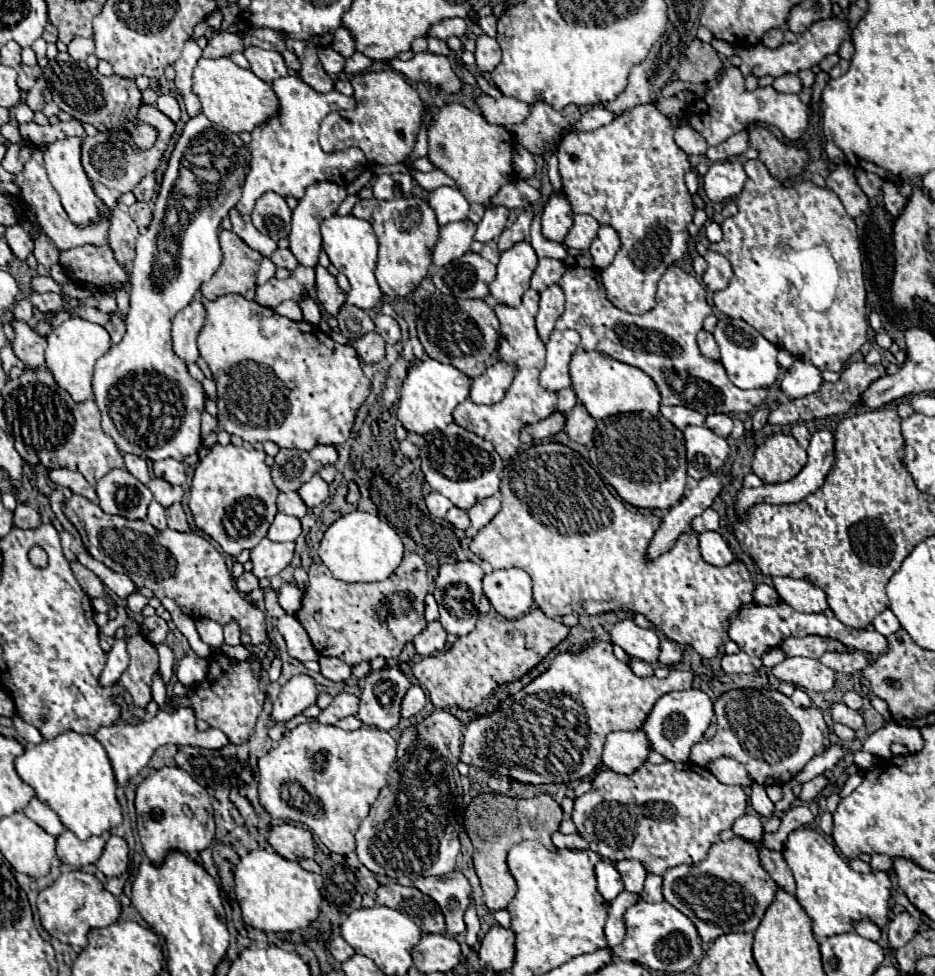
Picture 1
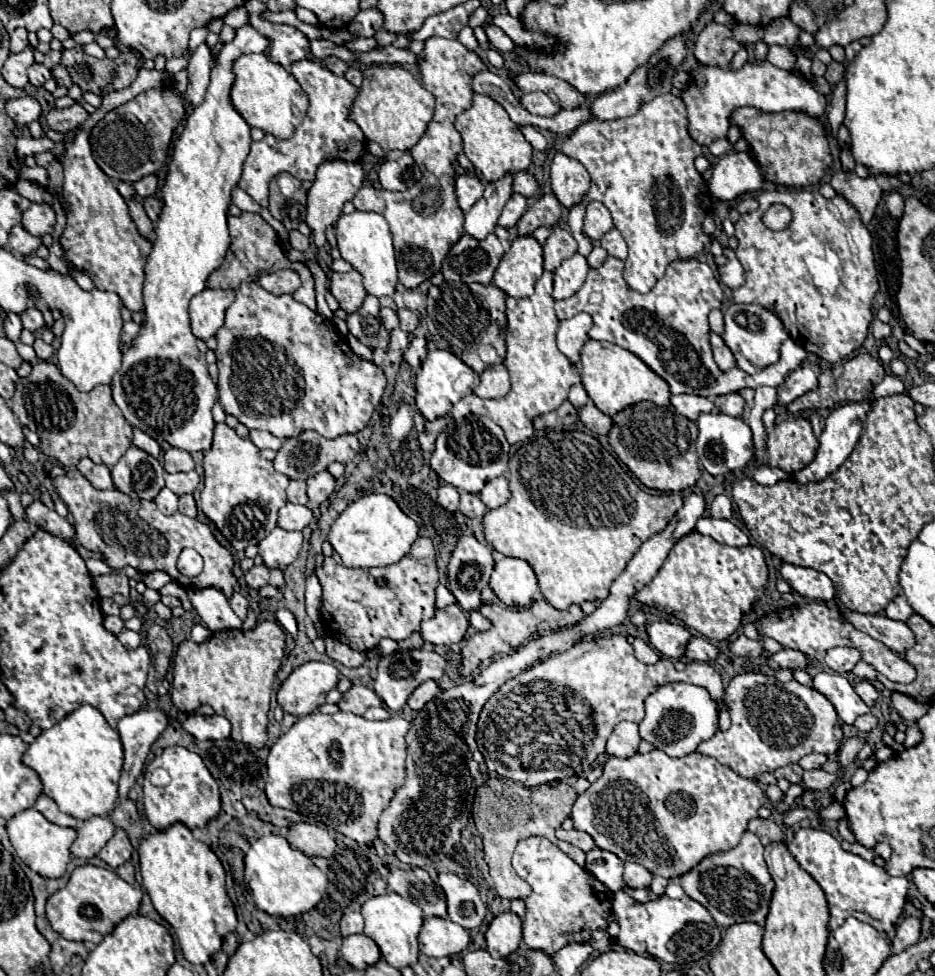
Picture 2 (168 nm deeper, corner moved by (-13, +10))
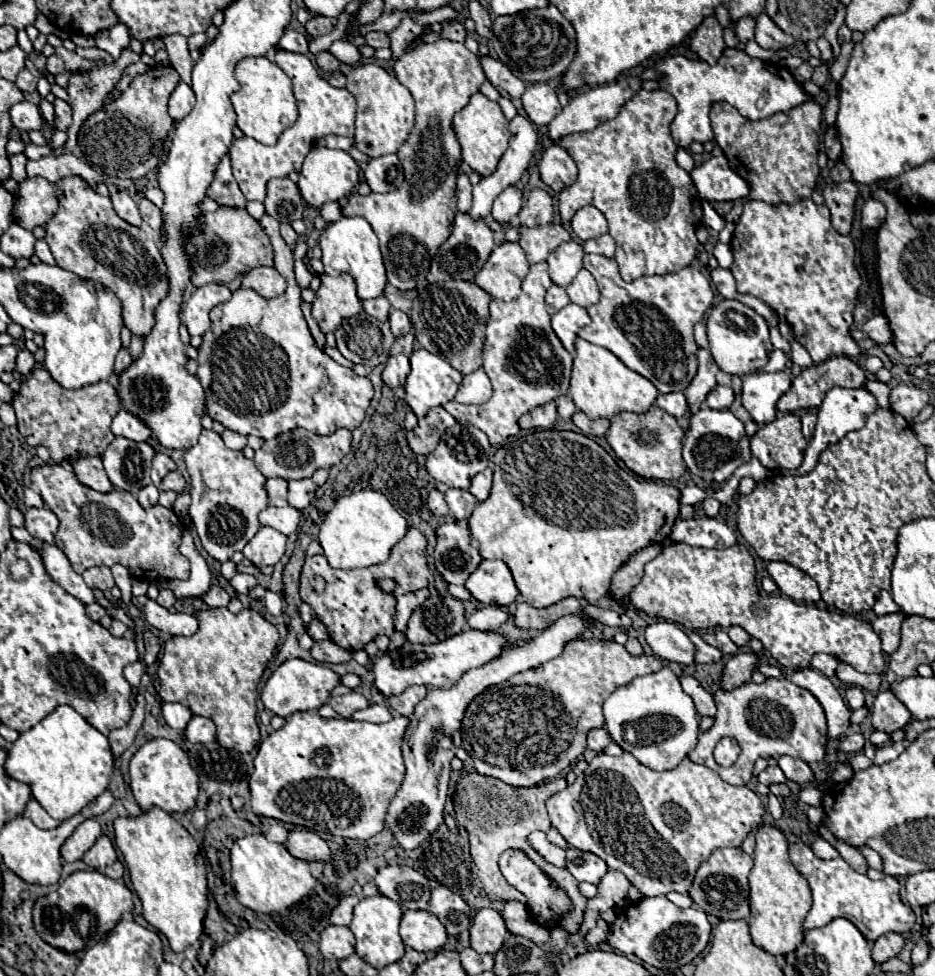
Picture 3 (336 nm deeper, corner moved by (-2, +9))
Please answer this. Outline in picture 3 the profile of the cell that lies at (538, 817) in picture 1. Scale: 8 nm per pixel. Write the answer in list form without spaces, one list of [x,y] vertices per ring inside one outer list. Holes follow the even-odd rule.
[[[468,773],[460,779],[456,793],[454,793],[454,811],[456,811],[456,819],[458,823],[468,831],[470,835],[470,851],[472,851],[472,859],[478,867],[478,877],[484,885],[486,895],[492,901],[522,901],[526,903],[526,897],[510,887],[510,883],[502,877],[500,869],[498,869],[498,857],[510,849],[510,847],[518,847],[522,851],[526,851],[532,859],[536,859],[542,869],[554,879],[554,885],[562,887],[570,899],[574,901],[574,911],[568,913],[562,921],[562,927],[568,933],[578,933],[580,931],[580,921],[584,921],[584,909],[588,907],[588,897],[580,893],[580,883],[568,873],[568,869],[564,867],[554,867],[552,863],[548,863],[540,853],[536,853],[530,845],[528,845],[528,835],[532,831],[548,831],[550,829],[550,817],[546,811],[546,799],[552,797],[552,793],[558,793],[566,787],[564,777],[560,777],[558,781],[550,781],[550,783],[542,783],[536,787],[512,787],[502,783],[500,779],[492,779],[492,777],[484,777],[480,773]]]

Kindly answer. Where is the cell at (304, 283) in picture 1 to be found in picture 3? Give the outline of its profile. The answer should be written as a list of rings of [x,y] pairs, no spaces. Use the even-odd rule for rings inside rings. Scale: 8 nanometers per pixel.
[[[254,267],[244,275],[242,287],[254,289],[262,297],[272,299],[272,297],[278,297],[284,293],[286,281],[274,267]]]

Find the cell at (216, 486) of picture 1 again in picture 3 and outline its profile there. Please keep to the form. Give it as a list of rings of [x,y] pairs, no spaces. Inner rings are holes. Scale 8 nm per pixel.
[[[202,431],[196,447],[186,453],[186,469],[190,475],[190,519],[198,531],[204,549],[218,561],[232,559],[232,553],[242,551],[244,545],[260,529],[258,513],[268,507],[266,477],[256,469],[254,461],[246,459],[242,451],[232,451],[214,431]]]

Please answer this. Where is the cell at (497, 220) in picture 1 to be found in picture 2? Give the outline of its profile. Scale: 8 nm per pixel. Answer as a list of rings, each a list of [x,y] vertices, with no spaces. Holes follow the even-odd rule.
[[[513,194],[503,208],[503,214],[499,218],[499,226],[503,226],[503,228],[515,226],[519,222],[519,218],[525,214],[525,210],[527,210],[527,198],[521,194]]]

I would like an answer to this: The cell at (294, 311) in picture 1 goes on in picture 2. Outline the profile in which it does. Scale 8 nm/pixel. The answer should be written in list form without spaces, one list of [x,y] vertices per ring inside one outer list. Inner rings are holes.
[[[241,212],[239,216],[229,216],[227,224],[229,224],[229,234],[231,234],[231,244],[229,244],[229,250],[225,254],[225,262],[207,278],[209,288],[233,288],[233,290],[237,290],[241,282],[255,282],[261,274],[275,272],[275,270],[295,270],[295,272],[299,272],[303,284],[294,292],[293,297],[301,304],[309,306],[311,310],[317,310],[313,274],[305,268],[303,262],[291,262],[285,256],[277,232],[259,214]]]

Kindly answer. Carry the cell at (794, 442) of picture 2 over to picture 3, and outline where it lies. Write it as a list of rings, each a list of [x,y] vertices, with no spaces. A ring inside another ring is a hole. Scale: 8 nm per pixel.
[[[784,413],[784,415],[776,417],[772,423],[762,425],[758,429],[758,433],[750,439],[752,455],[758,457],[766,469],[796,469],[804,459],[806,445],[808,445],[808,441],[802,435],[800,419],[792,413]]]

